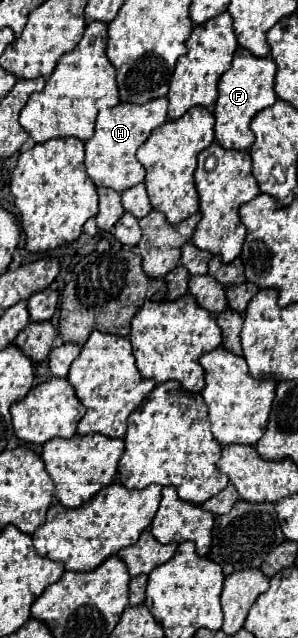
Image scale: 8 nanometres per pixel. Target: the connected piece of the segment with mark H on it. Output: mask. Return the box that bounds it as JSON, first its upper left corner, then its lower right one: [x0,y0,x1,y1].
[84,97,168,193]

